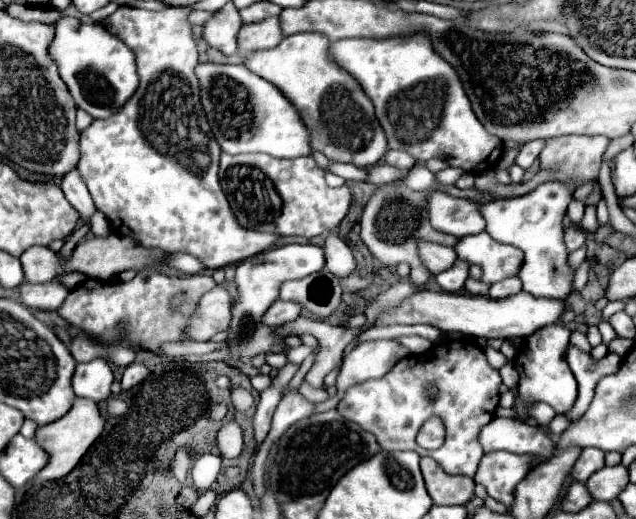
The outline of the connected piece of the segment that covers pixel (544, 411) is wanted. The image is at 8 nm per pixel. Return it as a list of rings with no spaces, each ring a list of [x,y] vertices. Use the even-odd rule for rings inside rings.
[[[541,402],[529,404],[527,410],[529,410],[529,416],[533,416],[533,418],[539,422],[539,426],[543,426],[543,428],[547,428],[547,424],[549,424],[549,422],[553,420],[553,416],[555,416],[555,410],[553,410],[551,406],[547,406],[547,404],[541,404]]]

